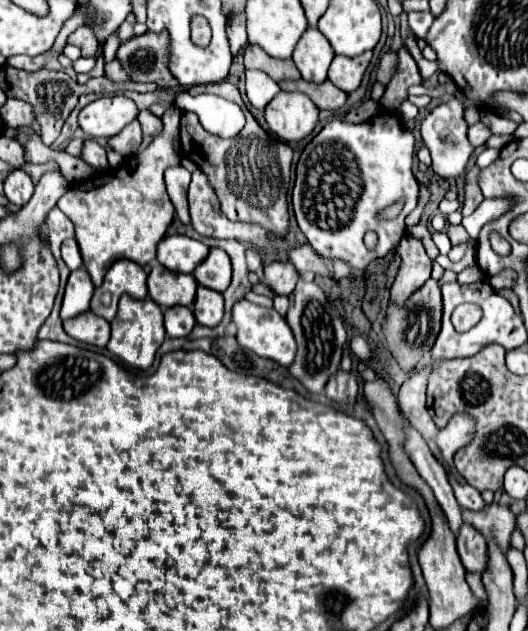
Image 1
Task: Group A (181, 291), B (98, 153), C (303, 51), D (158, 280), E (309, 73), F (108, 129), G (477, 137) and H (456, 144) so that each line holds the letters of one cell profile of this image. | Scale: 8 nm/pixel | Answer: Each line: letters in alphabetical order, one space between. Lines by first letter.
A D
B
C E
F
G
H

